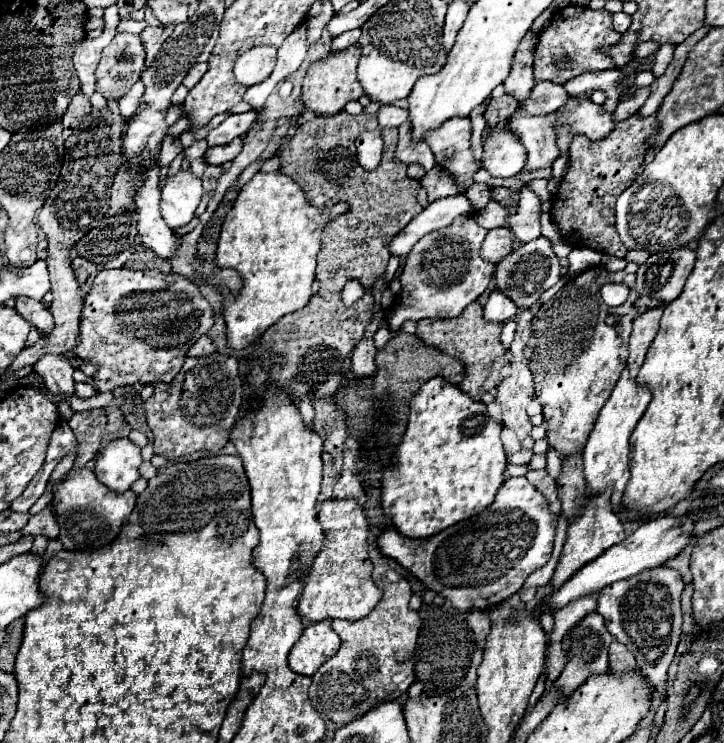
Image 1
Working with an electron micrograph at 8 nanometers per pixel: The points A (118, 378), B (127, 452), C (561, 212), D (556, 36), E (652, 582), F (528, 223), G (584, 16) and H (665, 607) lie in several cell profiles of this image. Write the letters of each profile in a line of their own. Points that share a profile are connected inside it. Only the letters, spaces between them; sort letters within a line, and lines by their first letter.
A
B
C
D G
E H
F

